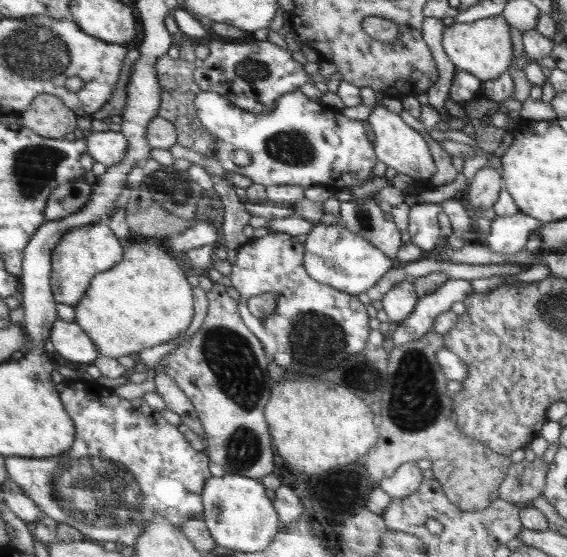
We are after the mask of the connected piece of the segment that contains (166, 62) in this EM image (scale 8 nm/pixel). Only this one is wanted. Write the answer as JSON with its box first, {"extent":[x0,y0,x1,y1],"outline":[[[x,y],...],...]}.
{"extent":[155,54,215,155],"outline":[[[165,54],[155,61],[155,72],[157,72],[157,83],[161,91],[161,104],[159,105],[158,116],[173,123],[177,133],[177,144],[189,150],[195,150],[203,155],[215,155],[215,140],[205,128],[197,116],[197,109],[194,105],[195,97],[200,91],[199,86],[194,82],[194,63],[187,63],[185,60],[173,59]]]}

